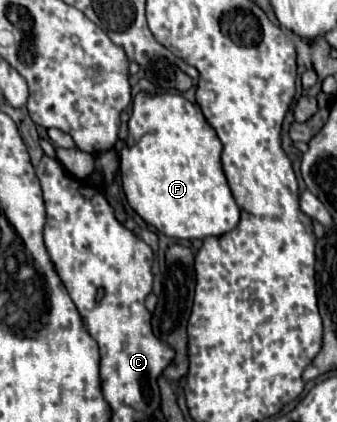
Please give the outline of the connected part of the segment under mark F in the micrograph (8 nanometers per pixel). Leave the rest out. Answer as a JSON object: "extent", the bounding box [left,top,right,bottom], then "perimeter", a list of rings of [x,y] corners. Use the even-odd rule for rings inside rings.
{"extent":[119,92,239,240],"perimeter":[[[139,92],[129,118],[129,138],[119,152],[122,190],[131,208],[159,232],[179,240],[207,238],[233,230],[239,222],[239,206],[229,194],[229,184],[221,166],[221,140],[205,120],[201,108],[181,94]]]}

